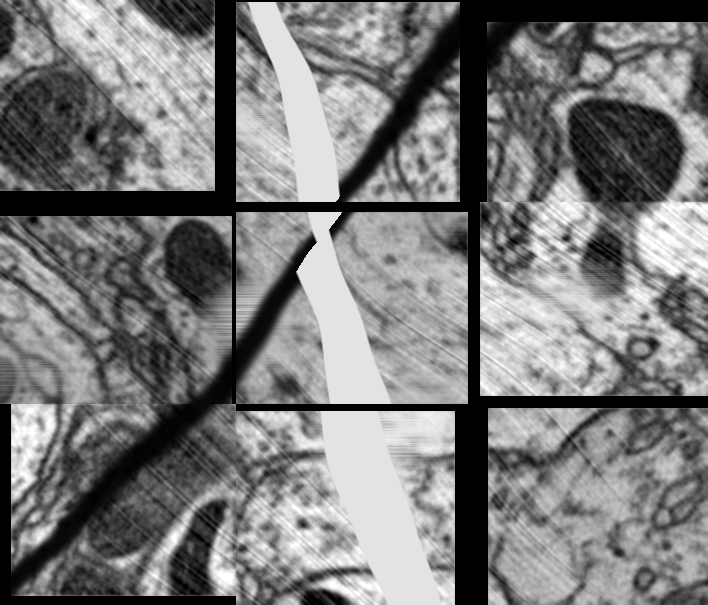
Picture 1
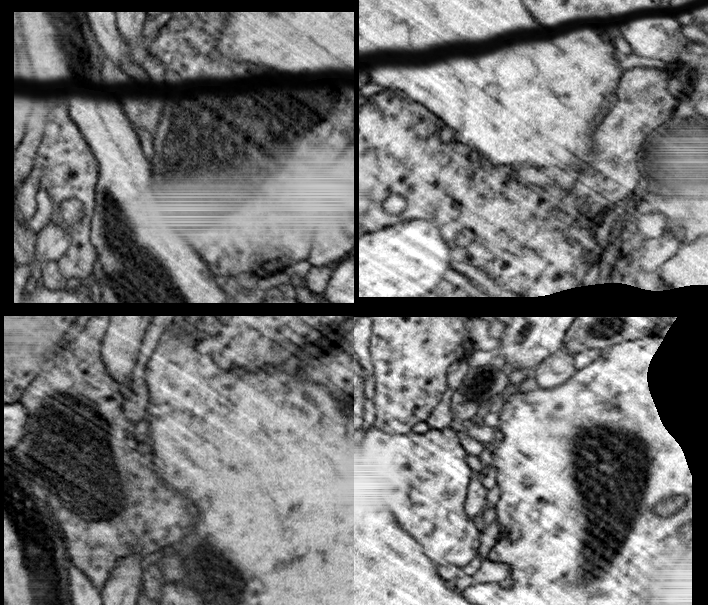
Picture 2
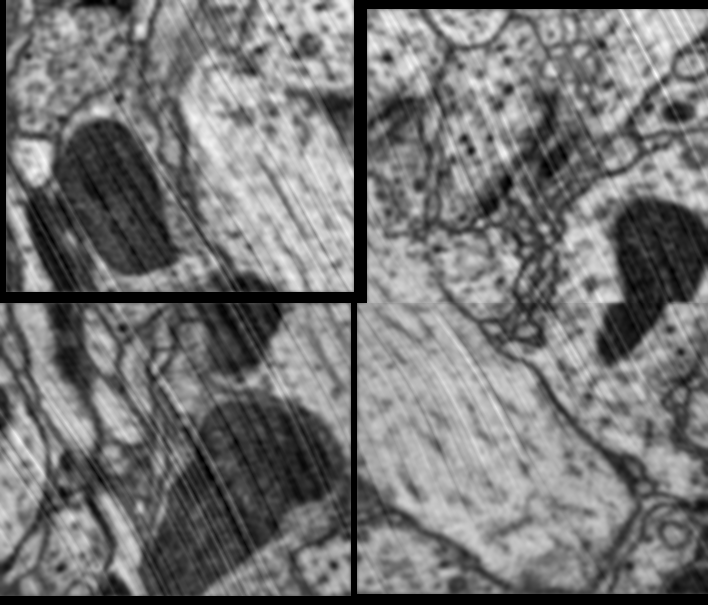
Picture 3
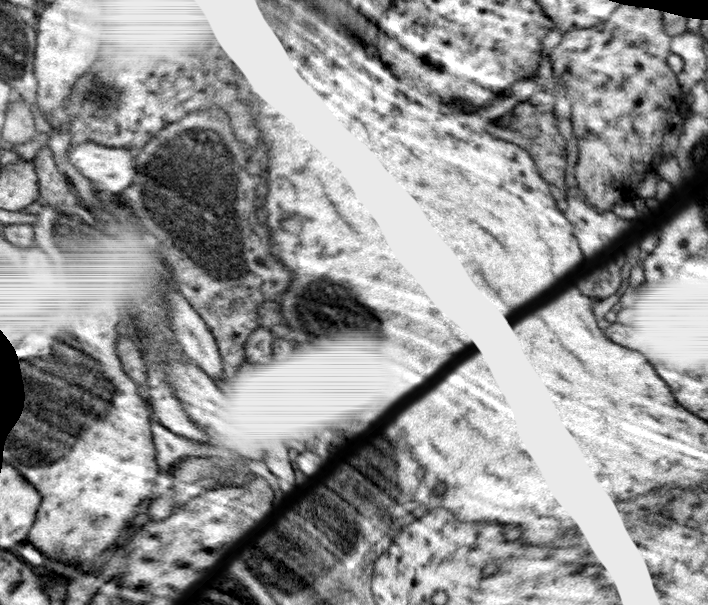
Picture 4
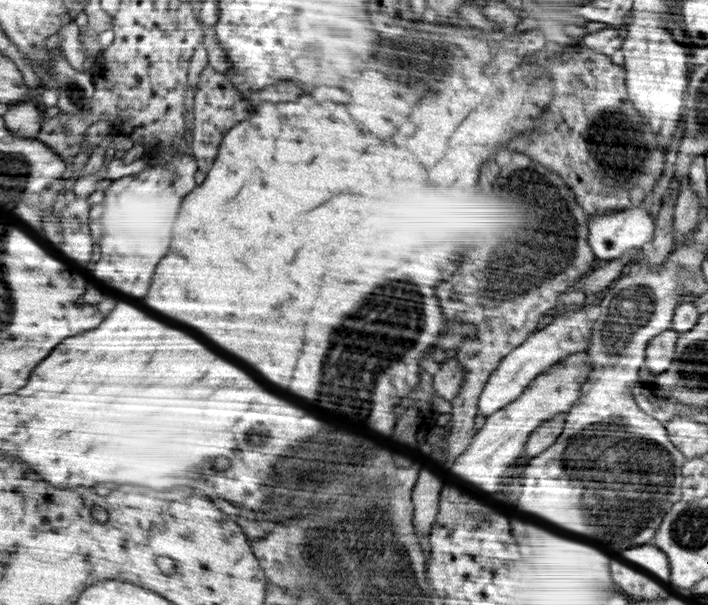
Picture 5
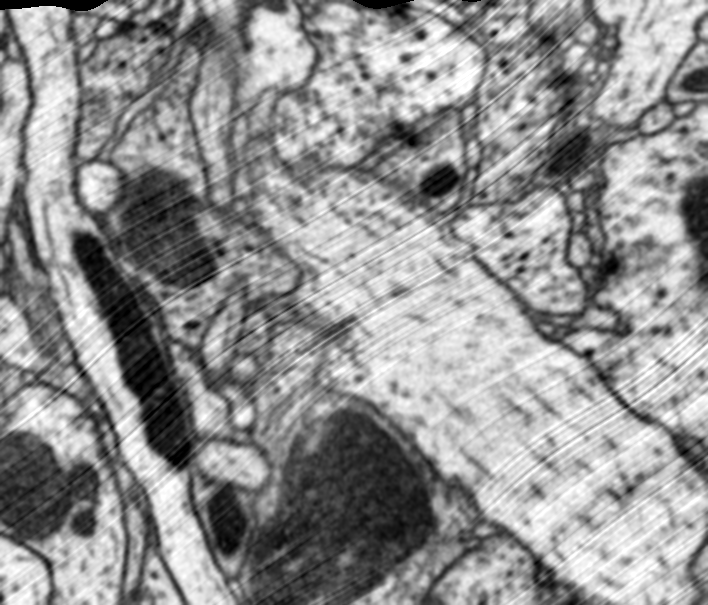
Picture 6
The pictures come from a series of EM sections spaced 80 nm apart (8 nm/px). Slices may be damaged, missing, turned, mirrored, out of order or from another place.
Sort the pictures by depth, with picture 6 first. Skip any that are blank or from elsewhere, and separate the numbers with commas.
6, 2, 3, 4, 5, 1

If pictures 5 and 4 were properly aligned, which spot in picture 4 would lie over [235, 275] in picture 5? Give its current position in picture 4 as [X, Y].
[515, 280]

